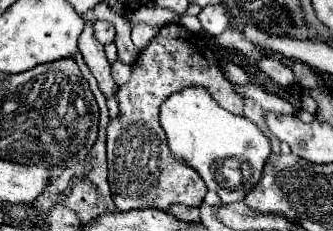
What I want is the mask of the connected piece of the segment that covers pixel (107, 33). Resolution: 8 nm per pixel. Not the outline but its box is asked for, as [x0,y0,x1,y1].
[95,21,115,45]

